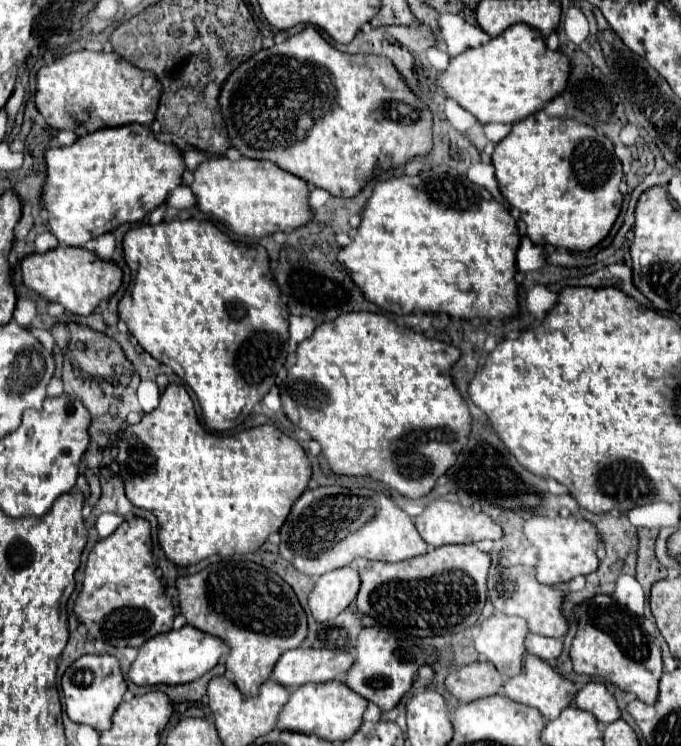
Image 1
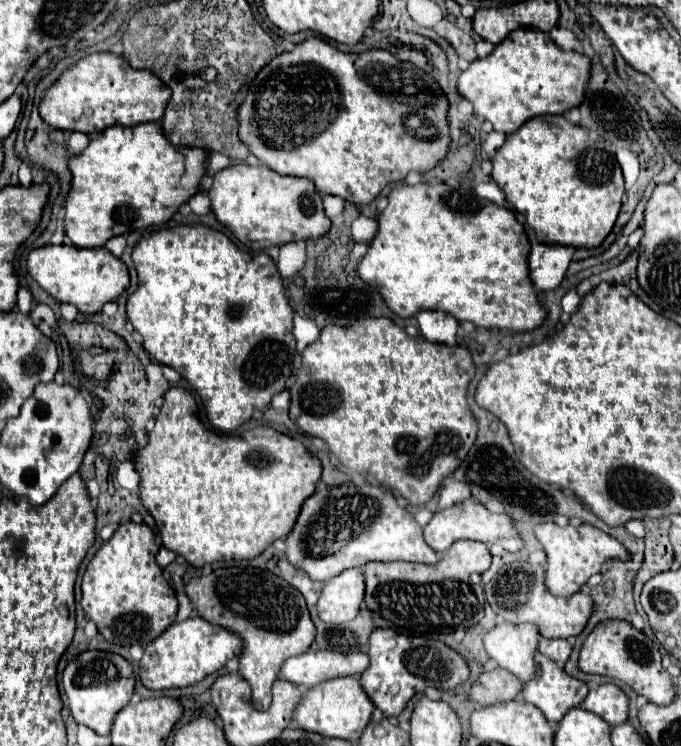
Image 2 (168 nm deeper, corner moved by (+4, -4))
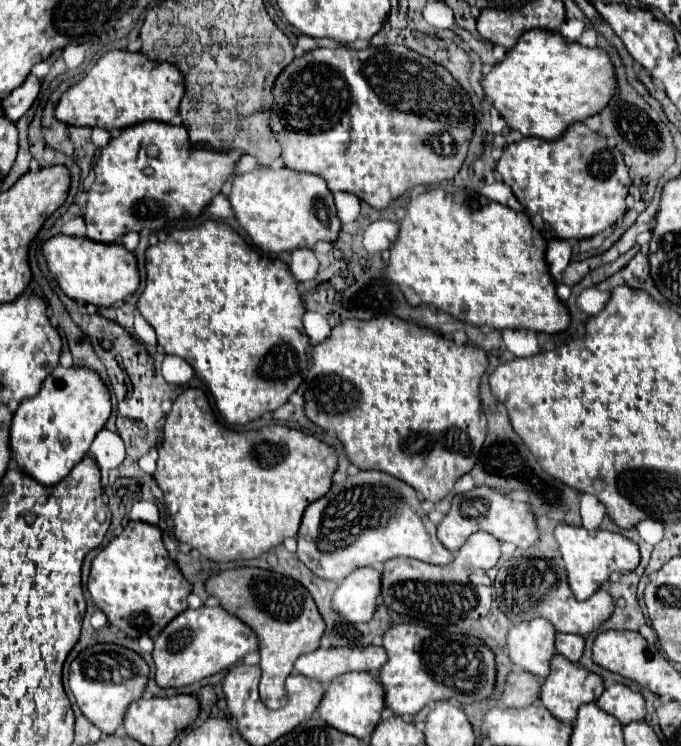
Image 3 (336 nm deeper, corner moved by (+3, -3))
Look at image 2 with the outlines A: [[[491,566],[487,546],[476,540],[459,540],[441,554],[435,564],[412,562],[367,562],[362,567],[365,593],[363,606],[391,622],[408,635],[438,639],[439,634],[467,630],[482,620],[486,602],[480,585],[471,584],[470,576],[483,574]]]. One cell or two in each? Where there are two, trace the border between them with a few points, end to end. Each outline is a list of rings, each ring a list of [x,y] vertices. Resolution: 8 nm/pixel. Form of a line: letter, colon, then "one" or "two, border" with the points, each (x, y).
A: one

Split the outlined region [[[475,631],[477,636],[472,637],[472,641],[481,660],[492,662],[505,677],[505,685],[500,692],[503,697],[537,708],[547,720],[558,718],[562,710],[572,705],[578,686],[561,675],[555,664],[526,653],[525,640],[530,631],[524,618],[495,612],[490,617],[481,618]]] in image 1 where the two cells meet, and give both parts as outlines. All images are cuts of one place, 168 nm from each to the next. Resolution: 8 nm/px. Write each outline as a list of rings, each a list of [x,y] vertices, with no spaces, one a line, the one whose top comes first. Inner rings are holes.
[[[495,612],[490,617],[481,618],[475,631],[477,631],[477,636],[472,637],[472,641],[481,660],[492,662],[501,676],[505,677],[505,680],[522,672],[523,658],[526,654],[525,640],[527,634],[530,633],[524,618]]]
[[[526,653],[523,658],[522,672],[505,681],[501,690],[503,697],[526,706],[537,708],[547,720],[558,718],[562,710],[572,705],[578,686],[564,675],[561,675],[555,664],[539,659],[539,656]]]

